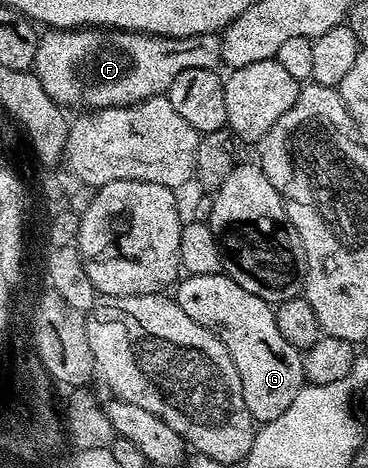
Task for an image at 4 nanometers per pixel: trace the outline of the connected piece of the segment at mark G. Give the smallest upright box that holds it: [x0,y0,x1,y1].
[174,272,306,424]

